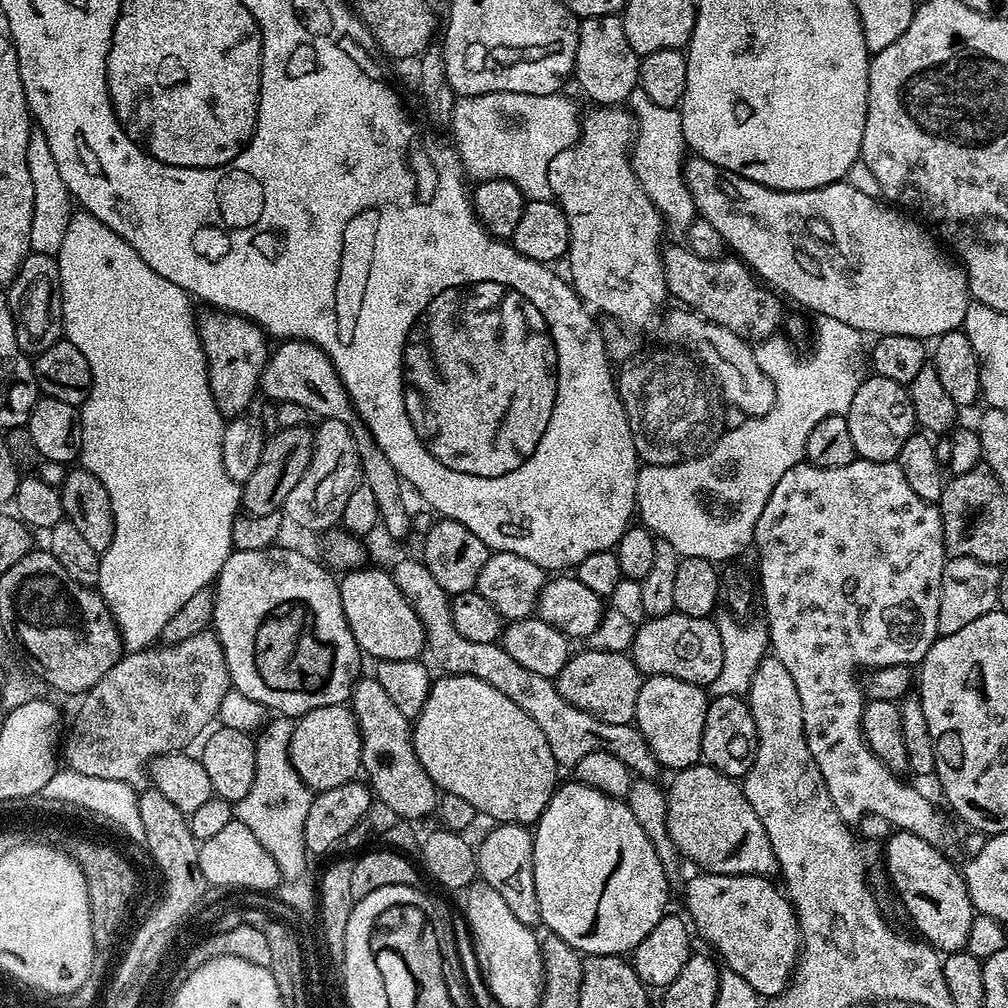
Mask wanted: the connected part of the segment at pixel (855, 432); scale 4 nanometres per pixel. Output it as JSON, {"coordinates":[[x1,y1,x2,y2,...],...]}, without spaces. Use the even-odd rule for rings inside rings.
{"coordinates":[[875,374,861,380,858,394,854,394,854,402,850,402,850,410,846,415,850,426,850,438,854,438,854,450,862,460,895,461,906,438,914,435,918,428,907,387]]}

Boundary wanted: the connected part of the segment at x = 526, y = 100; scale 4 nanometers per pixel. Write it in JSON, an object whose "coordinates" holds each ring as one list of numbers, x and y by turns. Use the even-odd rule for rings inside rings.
{"coordinates":[[560,92,554,94,494,94,457,97,451,120,453,145,456,147,464,173,469,179,506,180,514,182,528,200,551,200,550,162,572,147,580,138,582,111]]}

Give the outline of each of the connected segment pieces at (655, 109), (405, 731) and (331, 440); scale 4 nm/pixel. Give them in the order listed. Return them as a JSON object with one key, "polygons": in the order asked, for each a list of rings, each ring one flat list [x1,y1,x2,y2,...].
{"polygons":[[[644,100,641,105,641,108,634,112,636,138,632,142,630,153,632,169,642,190,646,190,646,198,654,202,654,206,664,217,667,231,687,233,688,227,698,219,698,213,684,177,686,145,679,107,658,106,658,102,649,100]],[[364,674,352,687,350,707,360,727,362,738,362,758,360,766,366,783,372,789,372,795,379,803,390,806,397,819,420,820,432,816,436,810,438,789,436,783,422,770,418,754,412,741,410,717,402,714,375,675]],[[320,420,317,425,314,428,310,466,306,466,306,474,302,474,298,486,290,490,282,512,289,525,297,524,308,532,324,534,340,524,342,510,346,510,346,502,362,482,362,477,360,455,348,425,337,420]]]}

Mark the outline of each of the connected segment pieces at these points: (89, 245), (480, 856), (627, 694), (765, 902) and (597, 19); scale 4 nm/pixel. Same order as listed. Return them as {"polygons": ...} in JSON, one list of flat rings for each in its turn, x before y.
{"polygons":[[[76,210,72,213,70,226,66,226,66,238,62,238,62,246,56,253,56,269,60,271,58,287,60,287,60,308,58,314,64,319,63,335,82,354,86,354,86,362,90,362,90,374,92,375,92,389,86,398,86,402,80,408,80,425,82,426,82,446,80,447,79,463,84,469,94,474,99,482,102,482,109,494,110,506,113,507,114,538,113,542,100,558,98,570,98,591,101,598,108,603,114,622,120,631,120,639,123,647,128,652,140,652,143,648,155,645,160,640,162,630,166,622,170,622,171,616,198,590,208,588,215,581,216,576,222,570,226,558,234,550,232,546,232,523,236,520,237,513,241,511,240,493,241,485,226,474,226,468,222,466,222,434,226,418,218,410,214,402,214,394,210,390,208,381,208,363,206,354,202,350,200,331,196,328,197,313,192,313,193,297,182,291,174,282,162,278,158,270,150,270,142,258,138,258,138,250,130,246,110,226,98,222,89,212]],[[497,823,484,836,476,848,476,871,483,883,494,886,499,896,510,906,518,922,529,926,540,924,540,911,534,890,533,829,527,824]],[[585,647,584,652,569,655,568,664,555,676,558,694,578,710,585,711,606,723,631,724,638,710,638,690,645,677,632,661,631,655]],[[705,871,698,875,700,876,694,877,684,888,684,904,688,907,686,916,694,925,698,936,700,931,701,938,713,948,711,951,722,962,724,959,723,965,734,970,734,974,742,974,742,978,746,978,746,982,750,982,750,986,754,986,754,990,762,998,771,998,783,992,796,969,801,949,800,927,792,901,779,887,776,889,771,884,772,880,767,875,718,874]],[[619,15,586,16,580,20,578,30,578,54,574,80,596,106,620,106,633,91,637,91,640,83,641,57,626,42,626,30,623,19]]]}

